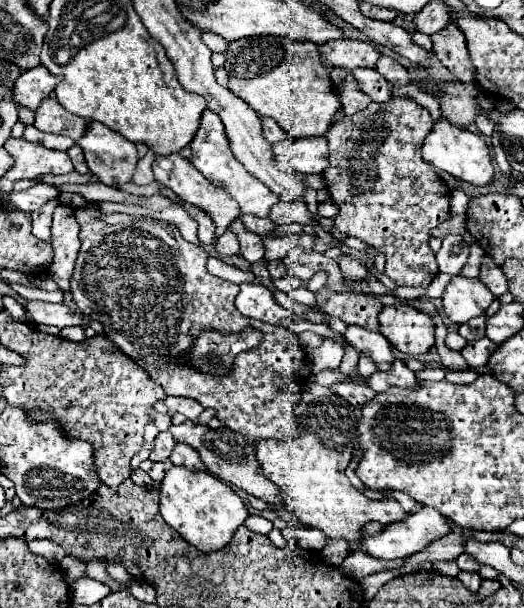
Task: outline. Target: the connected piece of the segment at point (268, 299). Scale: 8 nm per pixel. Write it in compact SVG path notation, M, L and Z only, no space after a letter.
M243 282L241 290L235 298L235 306L237 310L253 320L261 320L273 326L285 326L289 328L293 334L301 334L301 332L312 331L319 336L329 336L339 340L343 349L350 346L343 336L330 327L323 324L309 324L301 318L297 318L293 312L289 312L287 308L283 308L281 304L275 302L273 294L257 282Z

